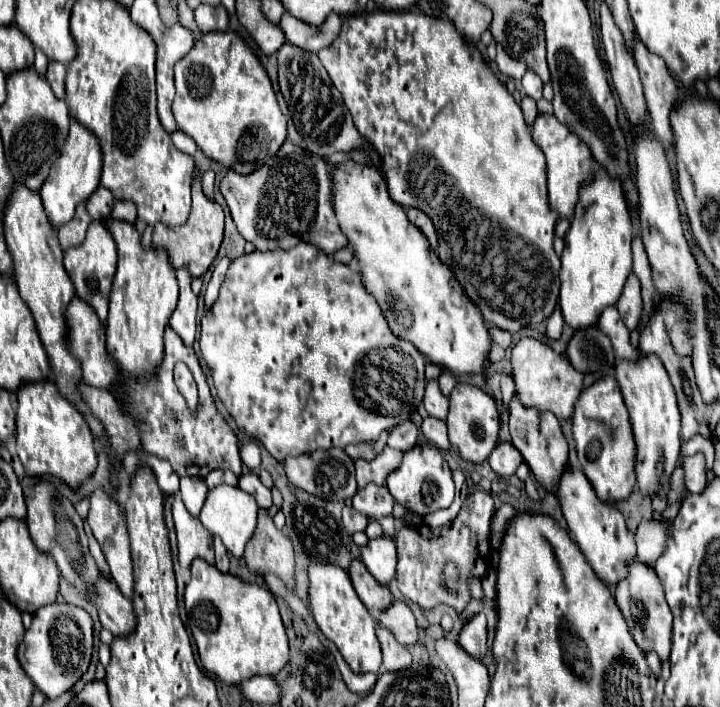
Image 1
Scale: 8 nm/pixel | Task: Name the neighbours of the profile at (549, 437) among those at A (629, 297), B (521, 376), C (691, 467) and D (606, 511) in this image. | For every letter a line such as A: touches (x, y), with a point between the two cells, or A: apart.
A: apart
B: touches (537, 407)
C: apart
D: touches (558, 479)

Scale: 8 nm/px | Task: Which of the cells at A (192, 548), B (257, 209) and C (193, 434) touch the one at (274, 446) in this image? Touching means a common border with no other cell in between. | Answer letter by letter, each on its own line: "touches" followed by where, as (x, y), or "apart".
A: apart
B: touches (295, 247)
C: touches (209, 383)

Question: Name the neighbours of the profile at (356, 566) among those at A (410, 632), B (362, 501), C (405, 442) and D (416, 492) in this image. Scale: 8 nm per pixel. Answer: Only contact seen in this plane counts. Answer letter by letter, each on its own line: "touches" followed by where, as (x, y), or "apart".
A: touches (385, 609)
B: apart
C: apart
D: apart

